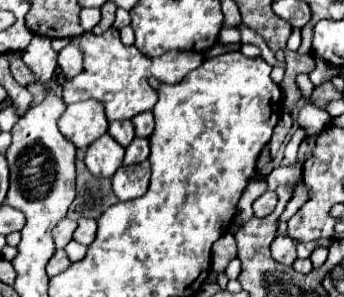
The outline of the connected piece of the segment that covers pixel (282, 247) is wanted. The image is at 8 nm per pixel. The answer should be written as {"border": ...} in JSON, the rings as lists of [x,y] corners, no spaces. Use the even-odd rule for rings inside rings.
{"border":[[[276,234],[276,240],[272,242],[270,250],[272,250],[272,258],[284,266],[292,266],[292,262],[296,260],[296,242],[288,240],[288,236]]]}

